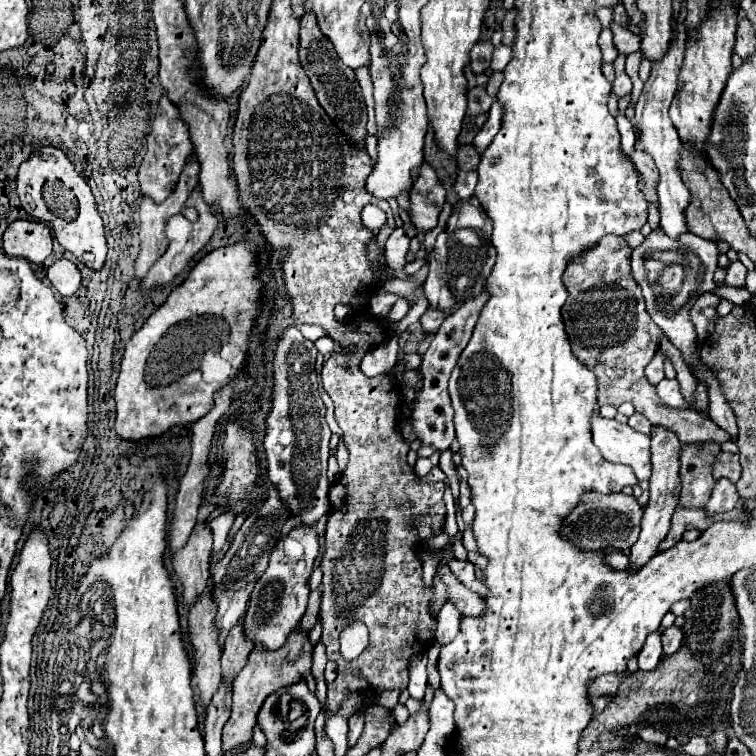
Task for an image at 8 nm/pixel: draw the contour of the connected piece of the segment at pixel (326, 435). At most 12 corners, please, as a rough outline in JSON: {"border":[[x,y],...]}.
{"border":[[315,344],[275,352],[267,476],[301,524],[329,510]]}

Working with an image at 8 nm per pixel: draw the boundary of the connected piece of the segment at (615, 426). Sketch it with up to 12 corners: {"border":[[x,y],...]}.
{"border":[[591,416],[593,444],[607,462],[651,476],[649,436]]}

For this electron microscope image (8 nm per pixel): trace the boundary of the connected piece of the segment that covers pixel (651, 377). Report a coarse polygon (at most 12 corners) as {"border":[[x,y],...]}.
{"border":[[655,352],[645,368],[645,376],[653,386],[663,380],[665,356]]}

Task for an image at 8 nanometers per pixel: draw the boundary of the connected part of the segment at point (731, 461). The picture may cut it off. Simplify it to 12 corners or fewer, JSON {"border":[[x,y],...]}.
{"border":[[719,452],[713,478],[733,484],[741,478],[739,454]]}

